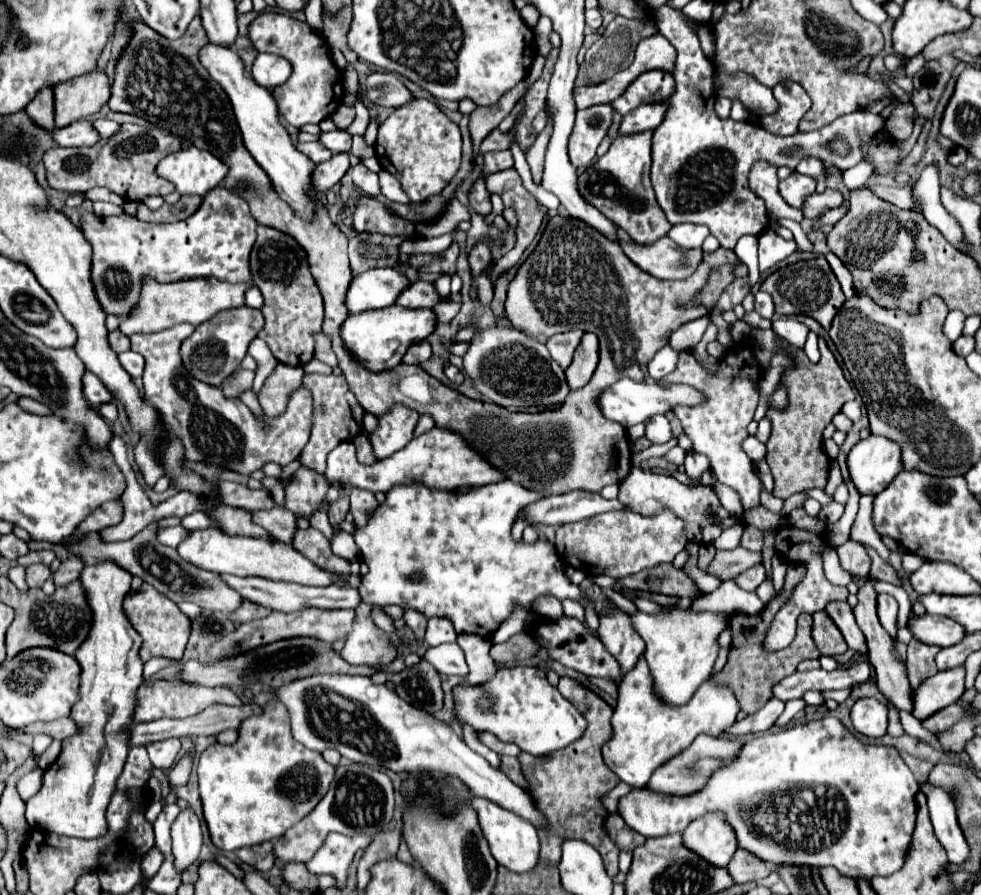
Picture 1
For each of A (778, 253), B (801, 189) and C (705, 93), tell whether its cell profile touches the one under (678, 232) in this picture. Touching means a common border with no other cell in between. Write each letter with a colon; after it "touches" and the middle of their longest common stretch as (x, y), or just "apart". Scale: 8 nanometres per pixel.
A: apart
B: apart
C: touches (695, 223)

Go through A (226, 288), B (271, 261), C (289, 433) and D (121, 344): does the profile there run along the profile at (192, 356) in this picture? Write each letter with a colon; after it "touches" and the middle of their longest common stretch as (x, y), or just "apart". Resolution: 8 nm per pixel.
A: touches (217, 313)
B: touches (264, 322)
C: touches (185, 366)
D: apart

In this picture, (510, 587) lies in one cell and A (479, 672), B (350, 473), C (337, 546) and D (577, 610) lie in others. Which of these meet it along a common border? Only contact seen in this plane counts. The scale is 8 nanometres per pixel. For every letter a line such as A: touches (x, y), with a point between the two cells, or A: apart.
A: touches (474, 634)
B: touches (422, 484)
C: touches (356, 546)
D: touches (573, 601)

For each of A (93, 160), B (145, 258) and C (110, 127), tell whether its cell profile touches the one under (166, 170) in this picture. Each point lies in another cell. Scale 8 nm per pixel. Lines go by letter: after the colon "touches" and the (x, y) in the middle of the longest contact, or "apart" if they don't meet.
A: touches (164, 177)
B: touches (211, 189)
C: apart

